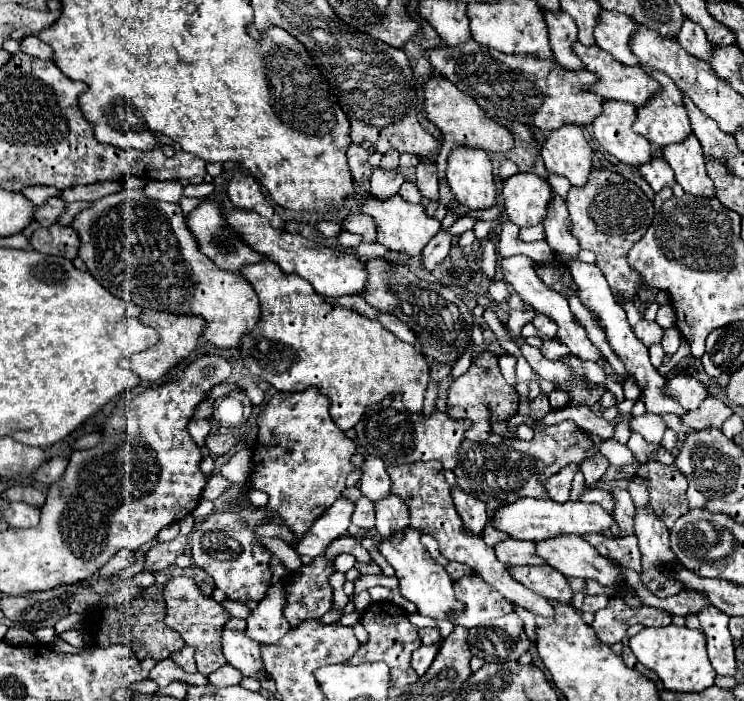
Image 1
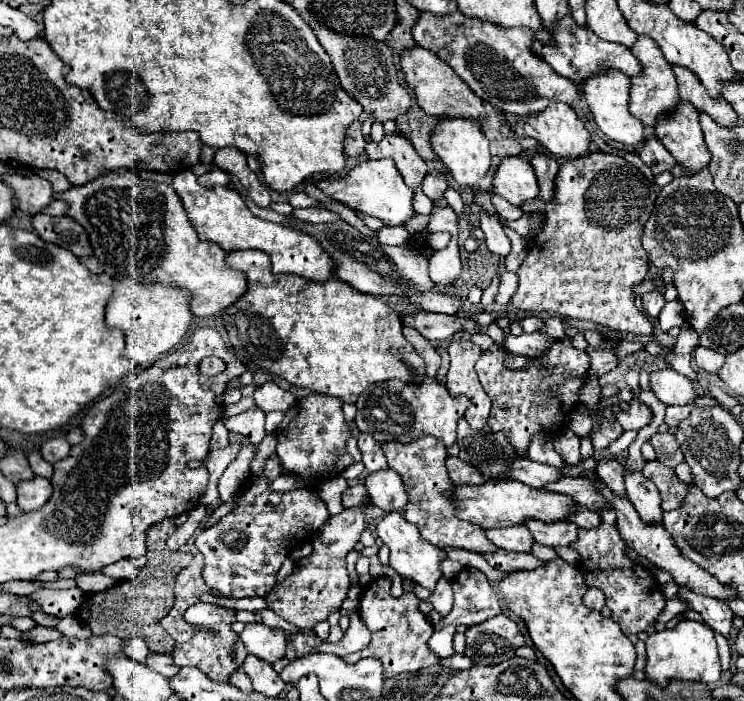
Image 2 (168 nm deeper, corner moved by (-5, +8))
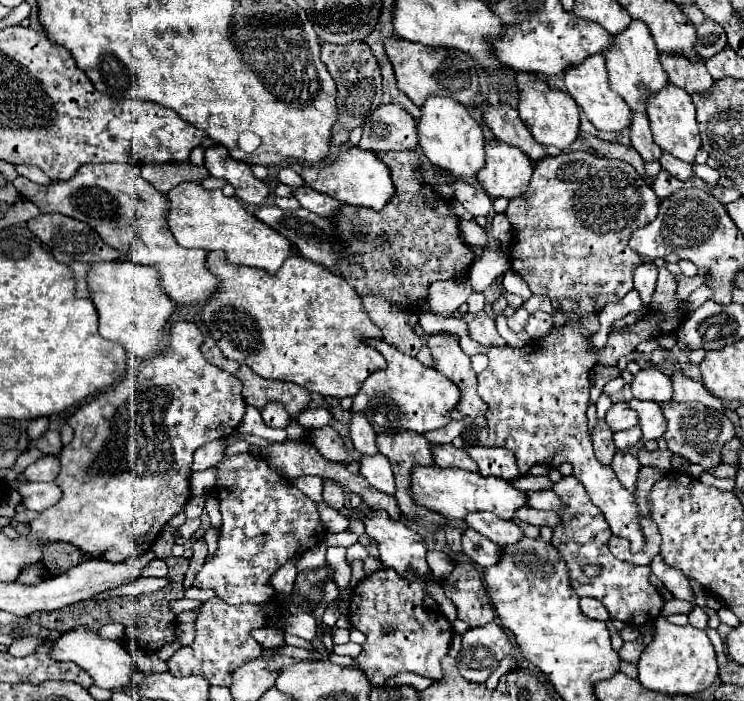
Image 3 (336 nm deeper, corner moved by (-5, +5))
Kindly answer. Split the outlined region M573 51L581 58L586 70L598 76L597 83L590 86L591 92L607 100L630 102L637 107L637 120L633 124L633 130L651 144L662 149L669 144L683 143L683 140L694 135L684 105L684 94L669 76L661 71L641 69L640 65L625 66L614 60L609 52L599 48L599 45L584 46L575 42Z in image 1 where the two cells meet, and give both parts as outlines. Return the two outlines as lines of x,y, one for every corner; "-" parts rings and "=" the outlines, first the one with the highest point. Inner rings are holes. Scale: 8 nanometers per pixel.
575,42
573,51
581,58
586,70
598,76
597,83
590,86
590,91
596,95
607,100
630,102
635,107
641,108
660,91
660,84
658,84
657,80
645,73
640,65
635,65
634,67
625,66
621,62
614,60
609,52
599,48
599,45
584,46
584,44
=
644,69
644,71
657,80
658,84
660,84
660,91
645,103
645,106
637,108
637,120
633,124
634,132
641,134
651,144
660,146
661,149
669,146
669,144
683,143
683,140
689,138
690,135
694,135
687,110
685,109
683,92
663,72
648,71
648,69

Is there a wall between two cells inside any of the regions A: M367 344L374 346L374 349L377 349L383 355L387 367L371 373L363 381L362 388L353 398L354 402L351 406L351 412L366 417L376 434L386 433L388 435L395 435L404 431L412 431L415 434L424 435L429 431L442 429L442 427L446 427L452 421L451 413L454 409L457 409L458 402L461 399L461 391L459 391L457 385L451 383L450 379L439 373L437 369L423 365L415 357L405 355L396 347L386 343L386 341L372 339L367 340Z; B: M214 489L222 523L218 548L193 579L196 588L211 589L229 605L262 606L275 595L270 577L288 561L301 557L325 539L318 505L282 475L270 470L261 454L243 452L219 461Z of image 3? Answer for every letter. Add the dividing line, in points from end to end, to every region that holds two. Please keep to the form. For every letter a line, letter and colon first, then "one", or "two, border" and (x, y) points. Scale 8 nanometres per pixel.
A: one
B: one

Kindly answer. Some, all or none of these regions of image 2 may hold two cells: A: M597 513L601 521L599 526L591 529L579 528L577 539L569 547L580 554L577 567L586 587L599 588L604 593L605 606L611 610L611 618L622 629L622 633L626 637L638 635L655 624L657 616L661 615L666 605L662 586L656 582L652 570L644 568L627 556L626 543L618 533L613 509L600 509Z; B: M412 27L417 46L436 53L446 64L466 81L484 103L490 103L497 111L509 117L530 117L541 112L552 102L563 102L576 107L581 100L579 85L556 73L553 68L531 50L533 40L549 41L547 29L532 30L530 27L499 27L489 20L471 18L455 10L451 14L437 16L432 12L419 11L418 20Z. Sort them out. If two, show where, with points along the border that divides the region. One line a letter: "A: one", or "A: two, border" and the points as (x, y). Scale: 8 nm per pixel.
A: one
B: one

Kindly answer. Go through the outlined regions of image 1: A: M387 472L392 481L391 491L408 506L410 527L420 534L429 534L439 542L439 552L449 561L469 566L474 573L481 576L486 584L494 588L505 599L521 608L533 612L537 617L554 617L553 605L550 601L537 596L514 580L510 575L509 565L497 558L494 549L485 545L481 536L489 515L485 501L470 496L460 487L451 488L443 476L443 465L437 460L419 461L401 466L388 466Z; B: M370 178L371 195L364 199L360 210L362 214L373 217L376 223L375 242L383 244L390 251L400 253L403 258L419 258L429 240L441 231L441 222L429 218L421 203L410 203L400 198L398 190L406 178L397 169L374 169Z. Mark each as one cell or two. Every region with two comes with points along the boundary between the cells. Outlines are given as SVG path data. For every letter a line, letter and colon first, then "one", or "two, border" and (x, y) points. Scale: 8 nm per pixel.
A: two, border (452, 488), (450, 496), (462, 525), (468, 532), (480, 535)
B: two, border (397, 195), (393, 194), (383, 200), (370, 197)

